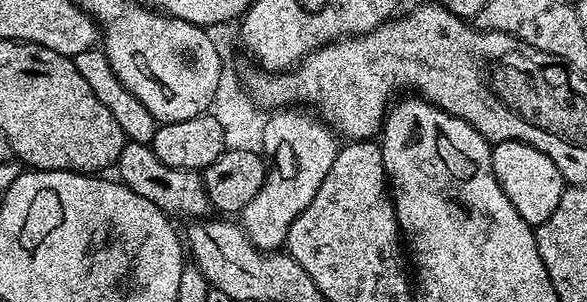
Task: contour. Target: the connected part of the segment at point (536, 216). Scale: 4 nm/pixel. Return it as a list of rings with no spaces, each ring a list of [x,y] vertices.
[[[501,141],[492,146],[491,164],[505,197],[513,201],[513,209],[517,209],[527,223],[544,223],[553,209],[557,209],[565,190],[565,180],[557,165],[549,161],[541,149],[533,149],[533,145],[525,145],[521,141]]]

